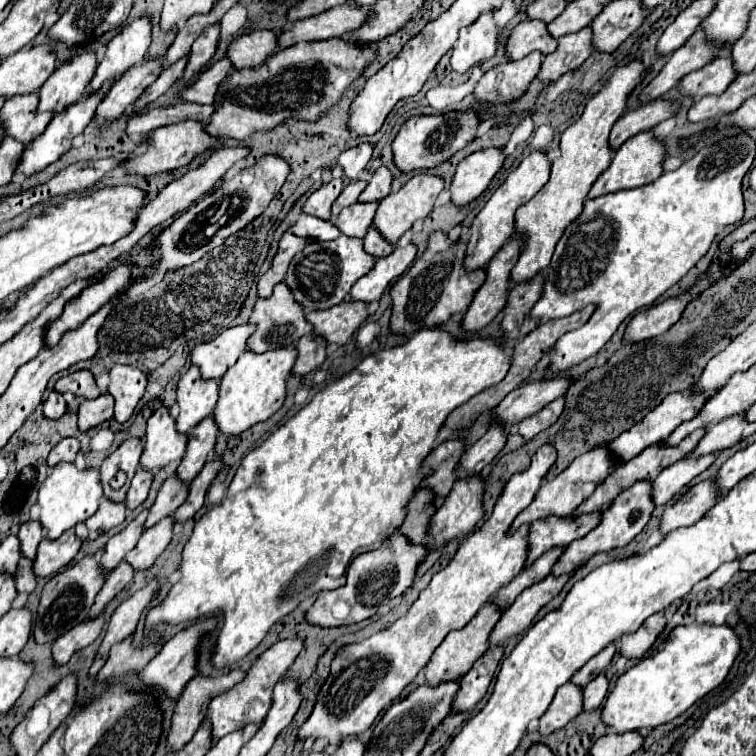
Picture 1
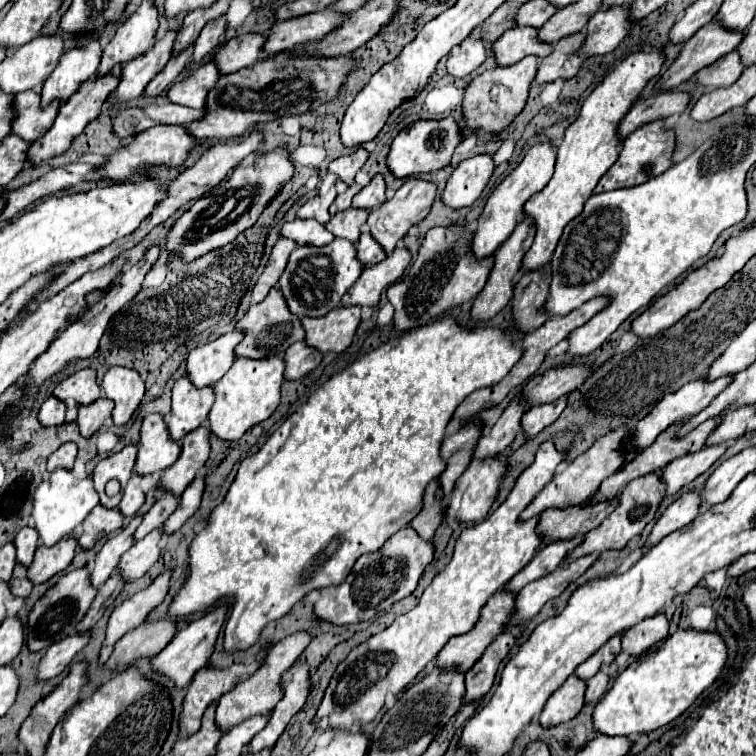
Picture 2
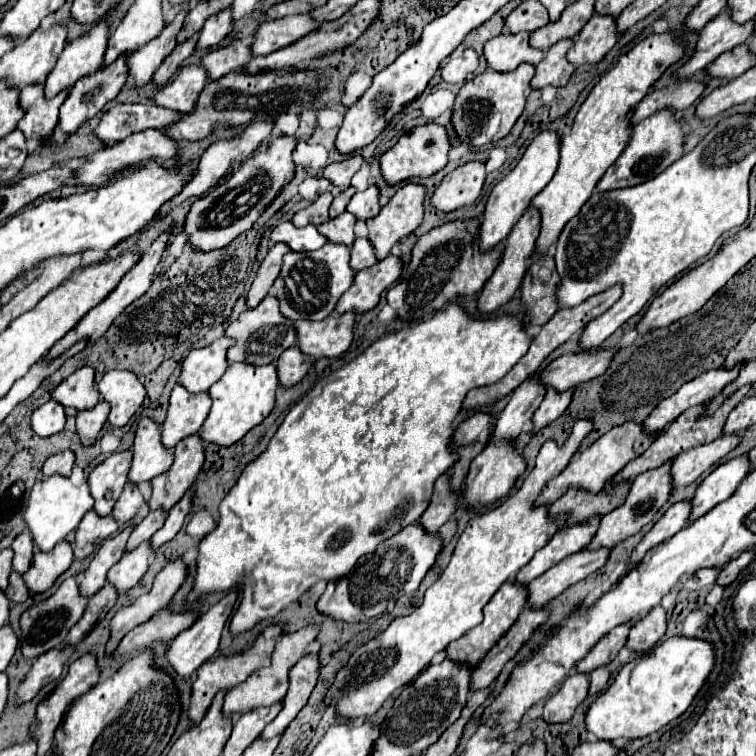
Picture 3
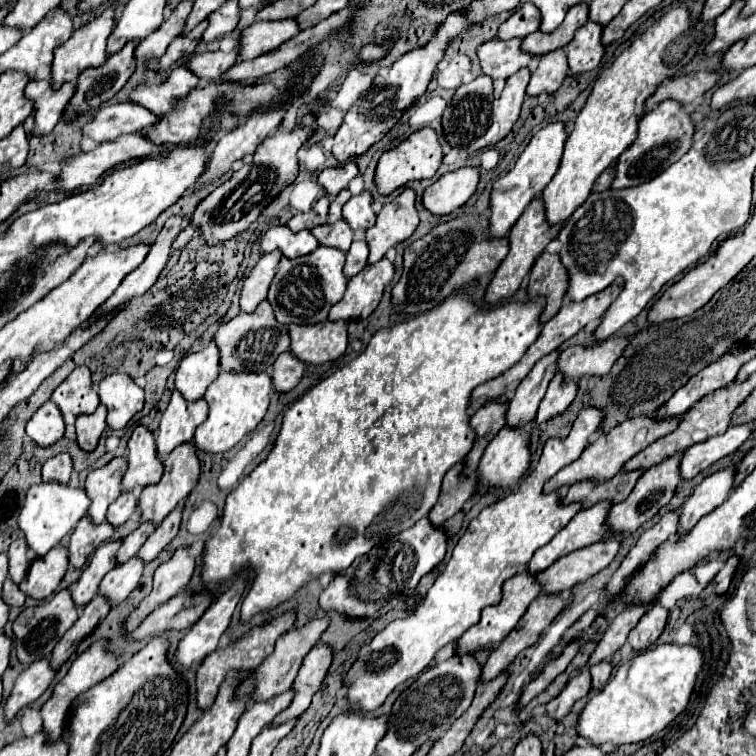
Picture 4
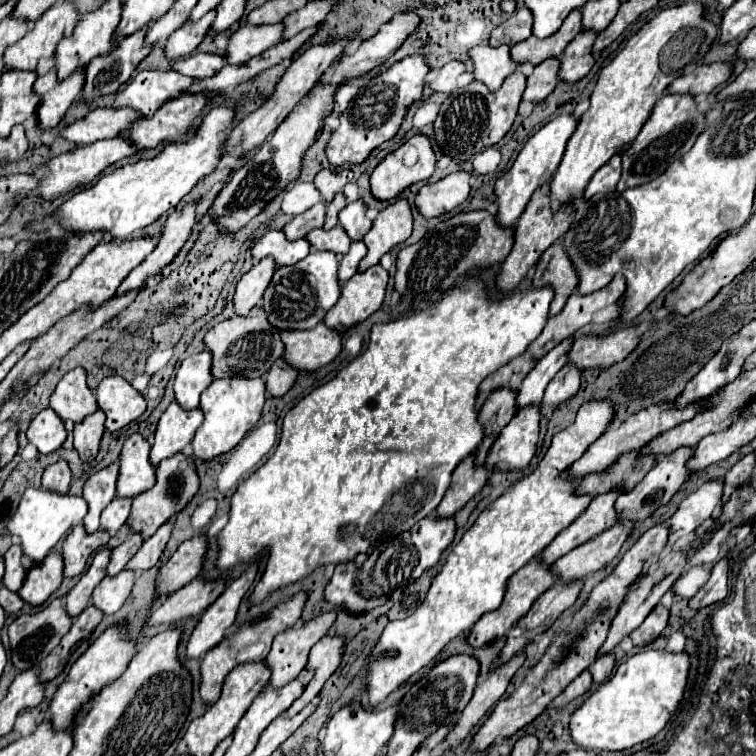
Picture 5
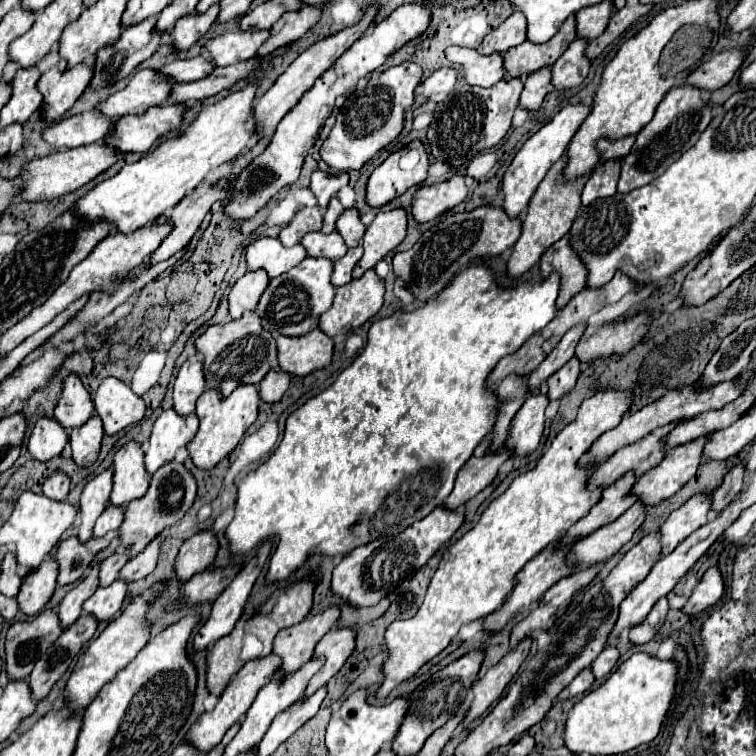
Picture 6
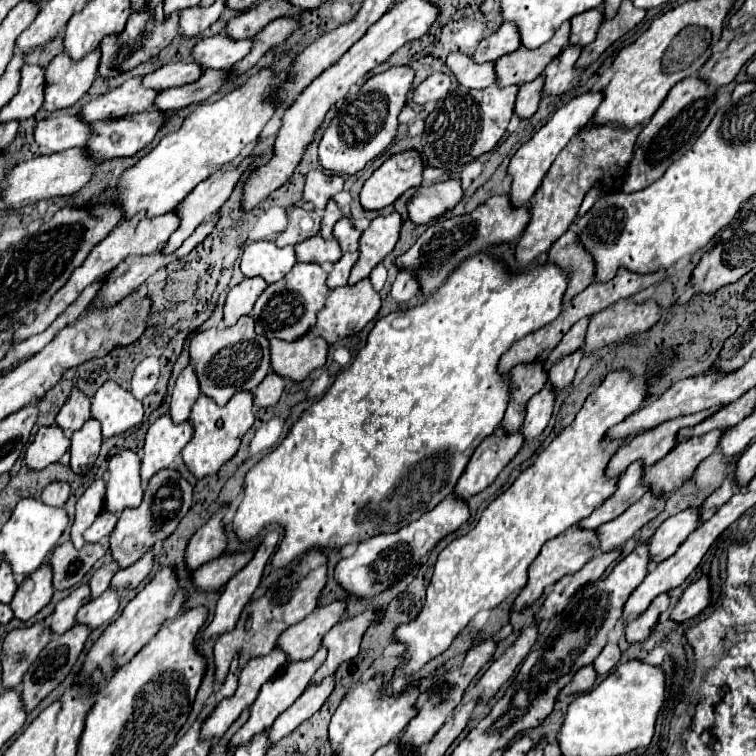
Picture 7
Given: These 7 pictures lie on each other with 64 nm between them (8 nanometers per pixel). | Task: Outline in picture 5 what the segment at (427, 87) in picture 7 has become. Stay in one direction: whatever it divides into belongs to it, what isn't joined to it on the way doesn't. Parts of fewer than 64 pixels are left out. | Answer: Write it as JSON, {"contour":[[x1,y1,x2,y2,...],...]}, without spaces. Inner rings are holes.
{"contour":[[450,60,448,64,444,64,432,78,430,78,430,88,436,92,444,92,450,94,456,90,456,80,458,76,466,70,466,66,460,60]]}

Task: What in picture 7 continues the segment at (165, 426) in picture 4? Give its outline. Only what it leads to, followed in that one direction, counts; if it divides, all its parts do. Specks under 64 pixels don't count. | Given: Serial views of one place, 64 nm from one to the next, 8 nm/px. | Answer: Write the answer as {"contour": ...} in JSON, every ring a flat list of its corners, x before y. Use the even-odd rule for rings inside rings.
{"contour":[[168,414,160,416,146,434,146,444,142,448,142,482,148,482,158,470,168,468,176,454,192,440,192,422,174,424]]}

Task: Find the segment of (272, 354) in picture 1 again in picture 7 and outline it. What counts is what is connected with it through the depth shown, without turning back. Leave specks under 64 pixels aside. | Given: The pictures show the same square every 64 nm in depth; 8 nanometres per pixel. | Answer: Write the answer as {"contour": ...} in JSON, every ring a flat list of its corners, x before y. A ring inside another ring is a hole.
{"contour":[[244,390,236,392,228,400,228,404,222,406,222,408,216,402,212,402,210,398,206,398,206,394,202,394,196,400,196,404,192,406,192,414,190,414,190,420,194,424,194,438,182,450,184,462,186,462,188,470,196,478,204,478,208,474,216,474,220,470,220,466,236,454,242,436,254,424,252,408,254,408,254,394,252,392,244,392]]}

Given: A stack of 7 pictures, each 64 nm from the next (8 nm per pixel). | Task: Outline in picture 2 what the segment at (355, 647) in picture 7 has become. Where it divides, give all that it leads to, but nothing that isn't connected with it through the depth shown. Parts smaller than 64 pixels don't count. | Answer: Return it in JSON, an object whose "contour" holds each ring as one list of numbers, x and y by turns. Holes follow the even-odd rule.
{"contour":[[294,664,280,680,282,684,282,698,276,704,276,708,270,712,270,720,264,726,262,732,258,732,250,744,246,744,244,754,256,754,264,748,272,748,278,740,278,736,284,732,288,726,290,718,304,706,306,696,308,696,308,666,304,664]]}

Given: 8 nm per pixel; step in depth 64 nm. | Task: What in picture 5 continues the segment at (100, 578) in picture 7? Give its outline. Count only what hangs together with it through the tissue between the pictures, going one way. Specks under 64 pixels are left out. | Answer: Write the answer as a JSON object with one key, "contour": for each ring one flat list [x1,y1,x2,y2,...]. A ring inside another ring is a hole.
{"contour":[[132,534,122,546,114,548,114,550,112,550,112,556,110,556,110,562,108,562,108,576,114,576,114,574,118,574,120,570,124,570,126,564,130,562,130,558,138,552,140,546,142,546,140,534]]}

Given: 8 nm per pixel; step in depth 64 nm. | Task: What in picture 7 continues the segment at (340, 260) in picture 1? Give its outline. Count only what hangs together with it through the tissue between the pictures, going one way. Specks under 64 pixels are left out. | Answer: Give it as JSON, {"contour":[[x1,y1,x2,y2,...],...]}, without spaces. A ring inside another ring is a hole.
{"contour":[[298,262,280,282,270,284,262,296,256,300,252,316,256,318,256,332,264,334,266,338,282,338,282,340,296,340,304,336,316,322,316,314,324,308,328,300,328,286,326,286,328,272,316,262]]}

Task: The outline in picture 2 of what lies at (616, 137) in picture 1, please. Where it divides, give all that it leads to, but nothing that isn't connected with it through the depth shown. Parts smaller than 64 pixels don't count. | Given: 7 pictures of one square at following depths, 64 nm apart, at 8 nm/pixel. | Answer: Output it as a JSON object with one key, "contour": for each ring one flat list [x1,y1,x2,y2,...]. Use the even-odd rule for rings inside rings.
{"contour":[[658,92,642,102,636,102,630,108,630,112,620,120,620,126,618,126,620,138,624,140,626,136,630,136,634,130,638,130,648,122,668,118,672,114,682,114,688,100,690,96,684,92]]}

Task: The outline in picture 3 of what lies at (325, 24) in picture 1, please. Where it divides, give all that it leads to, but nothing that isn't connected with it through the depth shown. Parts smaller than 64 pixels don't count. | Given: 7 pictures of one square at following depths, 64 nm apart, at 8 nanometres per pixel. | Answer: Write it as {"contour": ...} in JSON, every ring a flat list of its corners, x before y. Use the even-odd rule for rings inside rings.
{"contour":[[312,14,268,20,258,28,254,36,252,54,272,54,284,46,290,46,292,42,296,42,296,38,304,38,304,34,310,34,312,30,316,30,316,26,322,26,322,22,316,22]]}

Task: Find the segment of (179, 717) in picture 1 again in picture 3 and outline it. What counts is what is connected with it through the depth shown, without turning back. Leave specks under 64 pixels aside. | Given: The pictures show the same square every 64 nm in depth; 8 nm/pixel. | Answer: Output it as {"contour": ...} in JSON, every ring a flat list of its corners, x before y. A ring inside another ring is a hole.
{"contour":[[270,626,270,628,266,628,266,632,256,640,256,644,254,644,248,652,244,652,244,654,240,654,240,656,216,656,214,660,208,660,208,662,204,662,204,664,198,668,196,678,194,678,194,684,192,684,192,696,190,696,190,708,188,708,190,728,196,726,196,724,204,718,204,714,206,714,206,710,208,710,212,698,214,698,220,690,228,692,230,688,234,688,234,686,238,686,240,682,244,682,254,670,268,666,270,654,272,654,272,650,274,650,276,640,280,638,280,634,282,634,282,626]]}

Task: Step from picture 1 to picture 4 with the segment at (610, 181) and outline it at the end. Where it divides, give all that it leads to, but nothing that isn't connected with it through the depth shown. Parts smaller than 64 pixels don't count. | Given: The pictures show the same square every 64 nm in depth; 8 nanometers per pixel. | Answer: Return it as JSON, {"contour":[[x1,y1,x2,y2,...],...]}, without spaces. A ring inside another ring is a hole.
{"contour":[[664,100,656,110,642,116,638,124,638,138,616,160,616,178,610,188,630,188,648,182,672,166,692,146,694,122,676,100]]}

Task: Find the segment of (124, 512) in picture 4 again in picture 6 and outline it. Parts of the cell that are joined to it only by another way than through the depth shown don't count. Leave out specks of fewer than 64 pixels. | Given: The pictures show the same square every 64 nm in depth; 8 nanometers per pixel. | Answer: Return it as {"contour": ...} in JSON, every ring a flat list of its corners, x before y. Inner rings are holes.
{"contour":[[112,504,106,506,106,510,96,520,92,536,106,536,108,532,118,530,120,522,124,522,122,518,124,518,124,506,112,506]]}

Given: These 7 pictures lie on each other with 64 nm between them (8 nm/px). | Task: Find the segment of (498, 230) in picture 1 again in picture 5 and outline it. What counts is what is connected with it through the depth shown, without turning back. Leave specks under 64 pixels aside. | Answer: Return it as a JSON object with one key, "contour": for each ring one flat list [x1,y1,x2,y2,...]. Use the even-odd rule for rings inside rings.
{"contour":[[562,114,562,116,556,116,554,120,550,120,544,128,540,128,528,142,526,146,520,150,516,162,512,164,512,168,496,180,496,186,494,186,494,194,496,194,496,202,498,202,498,212,496,212,496,222,504,228,512,228,516,224,516,220,520,218,520,214,524,212,528,200,532,198,534,190,540,188,542,184,546,184,552,174,556,172,560,160,562,160,562,154,564,154,564,148,566,148,566,142,568,138,572,136,572,132,576,130,576,118,572,114]]}

